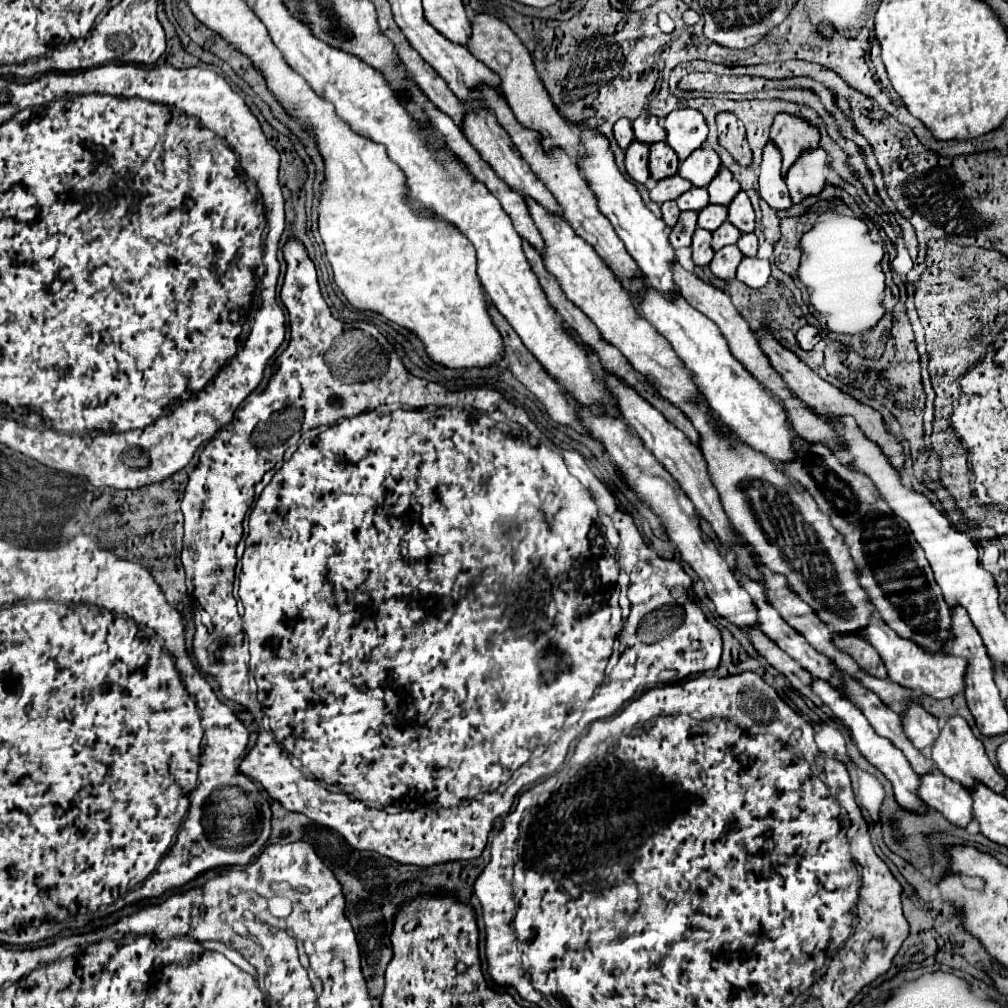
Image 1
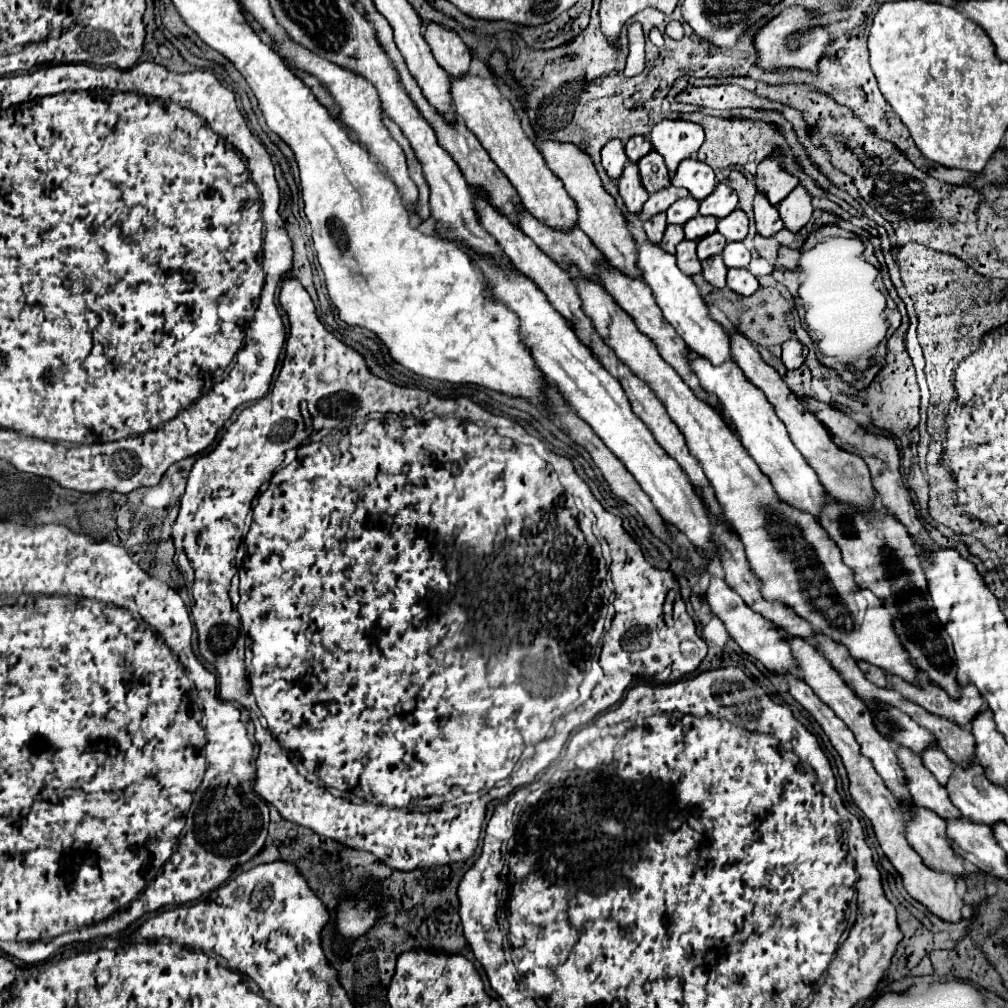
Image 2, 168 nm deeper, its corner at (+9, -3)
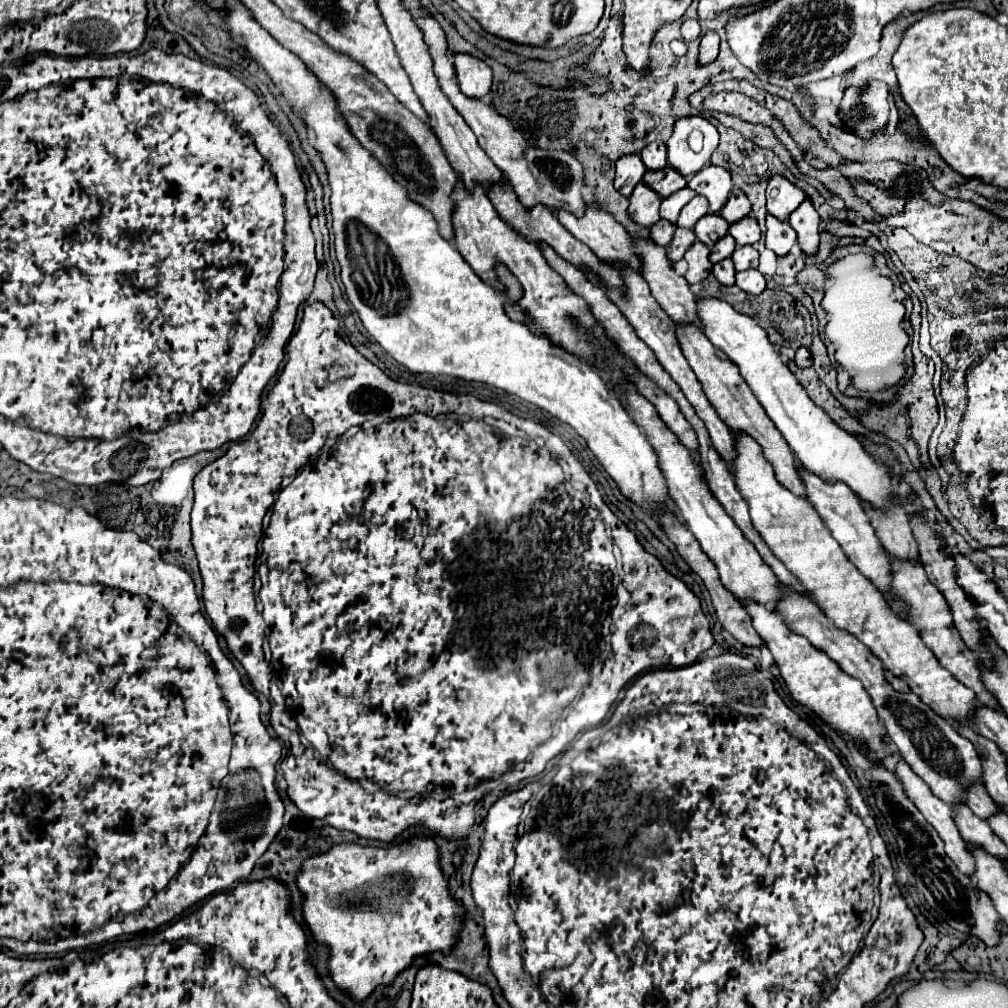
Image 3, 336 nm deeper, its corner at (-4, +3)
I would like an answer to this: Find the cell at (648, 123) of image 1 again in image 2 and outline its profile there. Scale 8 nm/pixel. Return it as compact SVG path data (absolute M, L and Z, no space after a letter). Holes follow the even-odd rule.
M634 136L626 142L626 156L630 162L638 162L652 150L652 144L644 136Z

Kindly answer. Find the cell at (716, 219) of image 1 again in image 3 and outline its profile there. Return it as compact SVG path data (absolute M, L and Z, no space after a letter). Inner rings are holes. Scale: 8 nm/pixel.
M705 214L705 218L701 218L693 230L695 230L695 236L711 248L719 238L727 234L727 228L729 228L729 222L725 222L725 218L721 218L719 214Z

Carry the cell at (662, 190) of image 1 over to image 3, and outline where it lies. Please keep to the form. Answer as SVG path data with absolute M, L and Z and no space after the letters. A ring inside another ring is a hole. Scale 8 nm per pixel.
M681 188L677 192L673 192L669 198L663 198L661 202L661 218L669 220L669 222L677 222L677 216L681 212L681 208L695 196L695 192L691 188Z

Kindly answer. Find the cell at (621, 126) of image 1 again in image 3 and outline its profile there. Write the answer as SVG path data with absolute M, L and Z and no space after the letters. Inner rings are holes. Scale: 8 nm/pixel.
M625 154L615 164L615 188L623 196L631 196L633 188L641 182L645 174L645 164L641 162L639 154Z

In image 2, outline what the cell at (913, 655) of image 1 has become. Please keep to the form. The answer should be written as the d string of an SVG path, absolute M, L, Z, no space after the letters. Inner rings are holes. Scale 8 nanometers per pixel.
M920 672L922 686L906 684L904 680L898 680L896 676L892 680L896 682L896 690L900 694L904 694L908 700L920 704L930 714L936 714L936 716L956 722L962 728L972 724L972 720L988 708L986 702L982 700L980 692L976 692L976 688L972 684L960 686L960 700L954 700L942 688L930 684L926 672Z

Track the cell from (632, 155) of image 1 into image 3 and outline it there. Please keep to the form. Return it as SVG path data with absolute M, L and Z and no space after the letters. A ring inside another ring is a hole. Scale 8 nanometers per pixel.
M639 182L631 194L629 214L641 226L651 228L659 220L659 204L661 204L661 196L657 196L653 190L649 190L649 186L645 186L645 182Z

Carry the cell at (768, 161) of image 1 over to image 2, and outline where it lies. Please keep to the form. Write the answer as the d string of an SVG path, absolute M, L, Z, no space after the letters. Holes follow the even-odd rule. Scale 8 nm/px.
M760 192L756 194L754 200L754 220L756 220L758 234L764 238L776 236L782 230L782 220L778 216L778 210L772 204L768 204L766 196Z

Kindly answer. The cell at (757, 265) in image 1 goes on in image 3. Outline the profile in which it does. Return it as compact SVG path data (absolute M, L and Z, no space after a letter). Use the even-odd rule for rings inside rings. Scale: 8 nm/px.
M755 268L737 272L737 286L747 294L761 294L765 290L765 276Z

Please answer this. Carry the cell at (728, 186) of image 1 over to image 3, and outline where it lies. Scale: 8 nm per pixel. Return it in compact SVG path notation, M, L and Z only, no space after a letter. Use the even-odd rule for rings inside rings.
M733 188L733 190L731 190L731 196L729 196L729 200L727 200L727 204L721 208L721 216L723 216L729 224L733 224L733 222L741 220L743 216L747 216L749 212L751 212L749 198L745 196L743 190Z

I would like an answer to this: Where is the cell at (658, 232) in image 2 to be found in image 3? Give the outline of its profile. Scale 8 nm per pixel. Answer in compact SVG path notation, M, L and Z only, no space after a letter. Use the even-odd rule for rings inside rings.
M663 218L657 222L657 226L651 228L651 238L653 242L657 242L659 246L667 246L673 238L673 232L675 232L675 224L673 222L665 222Z

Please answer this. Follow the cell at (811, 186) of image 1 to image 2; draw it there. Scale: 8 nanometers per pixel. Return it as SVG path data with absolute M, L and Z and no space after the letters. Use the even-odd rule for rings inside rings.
M798 186L792 194L788 194L788 198L784 198L782 204L778 204L778 212L784 222L784 228L792 234L798 234L808 224L814 210L808 192L802 186Z

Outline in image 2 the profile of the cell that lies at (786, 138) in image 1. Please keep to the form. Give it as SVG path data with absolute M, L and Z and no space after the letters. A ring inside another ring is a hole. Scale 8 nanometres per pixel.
M772 156L758 166L756 186L758 192L762 192L770 204L778 206L798 186L798 180L780 168L778 156Z

